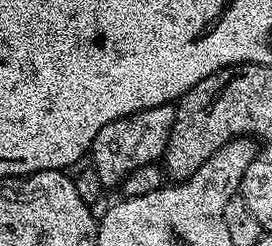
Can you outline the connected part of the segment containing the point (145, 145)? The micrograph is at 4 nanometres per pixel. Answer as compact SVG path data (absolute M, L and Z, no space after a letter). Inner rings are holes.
M167 103L158 105L154 109L142 109L138 113L130 113L118 121L110 121L110 125L98 129L98 137L94 137L90 154L92 167L101 178L102 187L104 189L119 188L123 184L124 178L130 173L134 173L134 169L147 163L157 162L163 156L168 144L175 116L175 106Z

